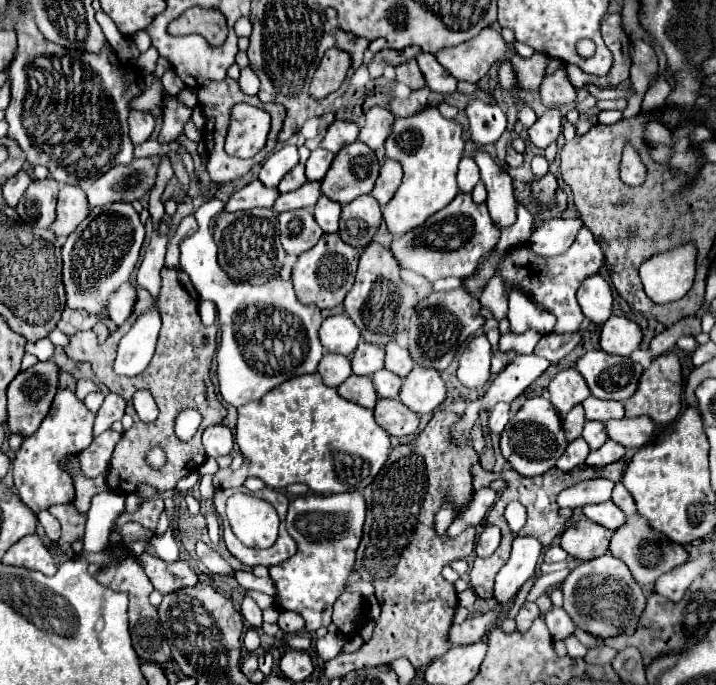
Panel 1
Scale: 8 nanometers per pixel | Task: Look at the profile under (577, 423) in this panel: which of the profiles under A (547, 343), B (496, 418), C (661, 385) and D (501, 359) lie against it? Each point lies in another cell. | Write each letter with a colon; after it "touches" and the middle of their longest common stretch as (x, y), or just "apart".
A: apart
B: apart
C: apart
D: apart

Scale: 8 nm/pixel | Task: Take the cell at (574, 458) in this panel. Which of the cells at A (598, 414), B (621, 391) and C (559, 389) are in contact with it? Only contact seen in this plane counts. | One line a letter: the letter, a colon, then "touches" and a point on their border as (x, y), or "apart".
A: apart
B: apart
C: apart

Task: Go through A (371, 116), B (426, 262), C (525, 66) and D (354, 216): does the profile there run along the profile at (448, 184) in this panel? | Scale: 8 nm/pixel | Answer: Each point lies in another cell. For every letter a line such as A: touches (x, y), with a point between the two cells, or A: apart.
A: touches (389, 132)
B: touches (427, 218)
C: apart
D: touches (382, 214)

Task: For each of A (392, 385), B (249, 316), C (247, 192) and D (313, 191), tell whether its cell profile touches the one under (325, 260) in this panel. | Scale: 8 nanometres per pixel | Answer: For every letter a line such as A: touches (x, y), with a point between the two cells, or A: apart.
A: apart
B: touches (301, 301)
C: apart
D: apart

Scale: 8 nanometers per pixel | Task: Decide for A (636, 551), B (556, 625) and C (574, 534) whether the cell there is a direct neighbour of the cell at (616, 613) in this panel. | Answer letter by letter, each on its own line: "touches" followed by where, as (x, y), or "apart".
A: touches (627, 567)
B: touches (569, 616)
C: touches (596, 557)

